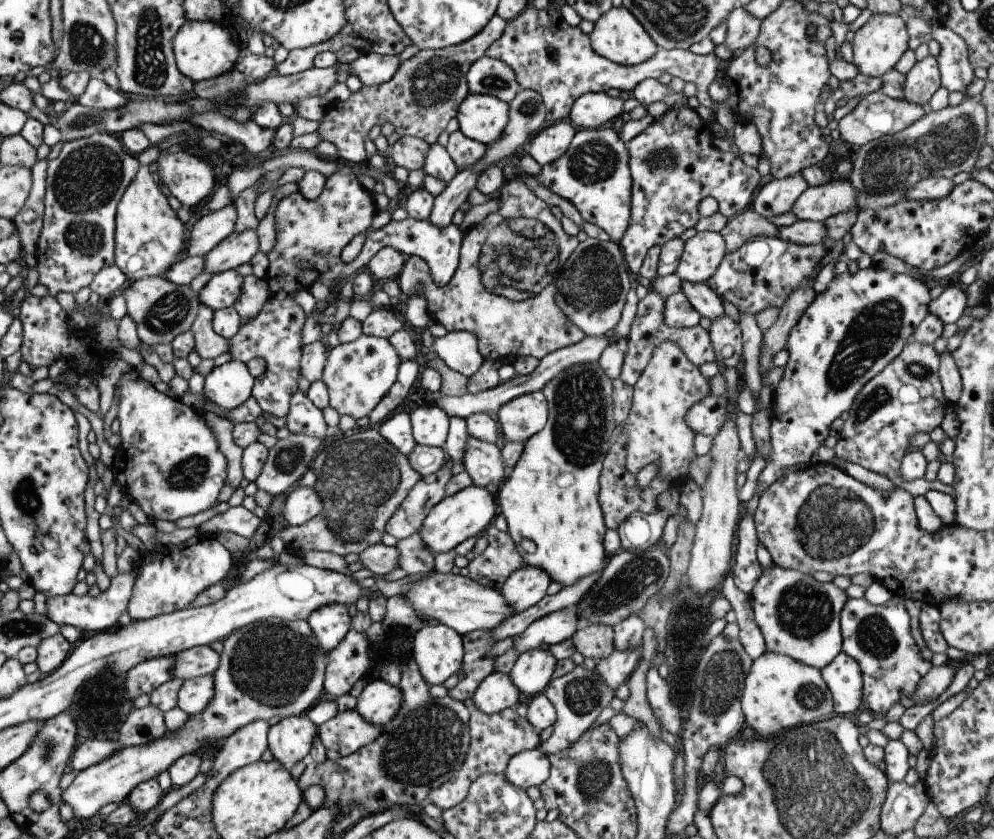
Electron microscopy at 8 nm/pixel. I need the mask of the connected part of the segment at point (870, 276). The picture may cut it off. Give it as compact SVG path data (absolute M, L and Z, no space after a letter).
M870 266L866 269L857 269L854 274L848 271L835 275L832 280L827 284L827 288L823 292L816 294L809 306L801 313L801 316L796 320L796 323L791 327L785 339L784 348L788 352L787 362L783 365L783 373L779 382L772 388L772 402L769 406L770 416L770 442L771 454L769 459L765 462L764 468L761 470L757 478L756 491L764 491L772 482L775 482L782 476L781 469L786 466L793 466L794 464L803 464L809 462L811 454L823 445L823 440L828 435L829 424L839 418L841 412L845 412L854 402L855 395L858 394L863 384L865 384L872 376L875 376L880 370L883 370L889 362L891 362L904 347L904 344L909 342L911 334L915 327L925 318L928 313L927 305L931 301L929 297L929 289L919 280L912 278L905 273L890 273L887 270L876 269Z

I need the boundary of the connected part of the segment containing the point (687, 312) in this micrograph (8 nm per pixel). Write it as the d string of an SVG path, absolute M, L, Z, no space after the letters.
M679 291L663 301L662 319L669 328L687 328L697 325L701 315L689 304Z

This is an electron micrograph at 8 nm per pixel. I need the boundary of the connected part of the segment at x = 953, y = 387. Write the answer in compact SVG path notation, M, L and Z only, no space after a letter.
M939 337L931 346L939 357L937 374L942 388L942 395L945 402L953 404L959 396L961 381L952 356L945 350L946 341L944 338Z

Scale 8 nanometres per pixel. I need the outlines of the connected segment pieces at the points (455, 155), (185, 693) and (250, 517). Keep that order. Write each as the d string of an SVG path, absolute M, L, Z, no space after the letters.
M459 130L448 134L446 151L459 171L475 164L482 158L485 150L484 144L463 136L463 133Z
M211 675L187 679L181 683L177 691L176 706L191 716L201 712L212 696L213 679Z
M238 505L229 507L222 514L218 514L201 524L202 532L214 535L221 531L229 531L233 534L249 538L257 530L260 519L252 511Z

